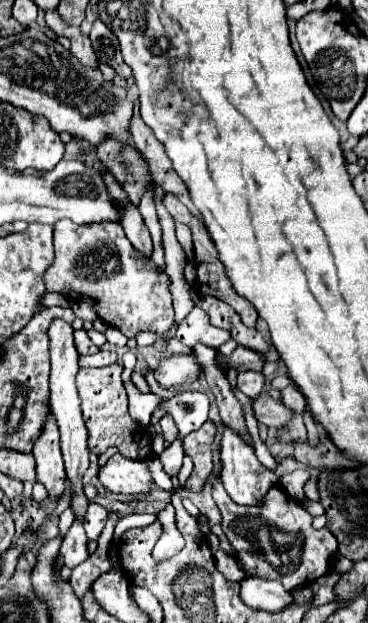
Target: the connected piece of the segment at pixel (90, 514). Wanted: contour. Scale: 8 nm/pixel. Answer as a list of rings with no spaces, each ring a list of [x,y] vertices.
[[[96,502],[88,504],[88,512],[84,516],[84,528],[86,528],[86,536],[88,540],[96,540],[98,534],[102,532],[104,524],[108,518],[108,510]]]

